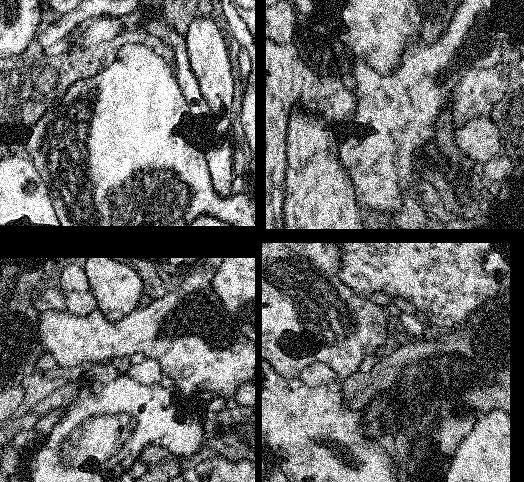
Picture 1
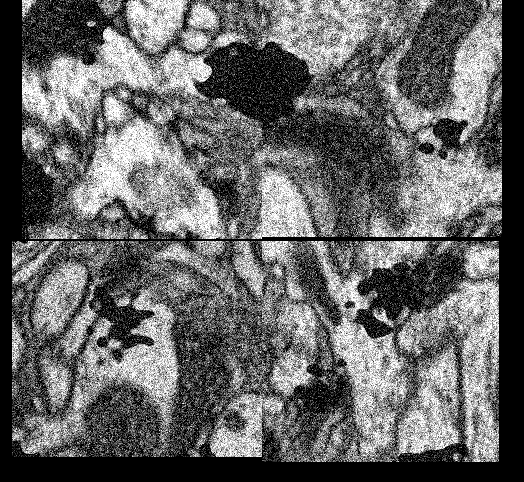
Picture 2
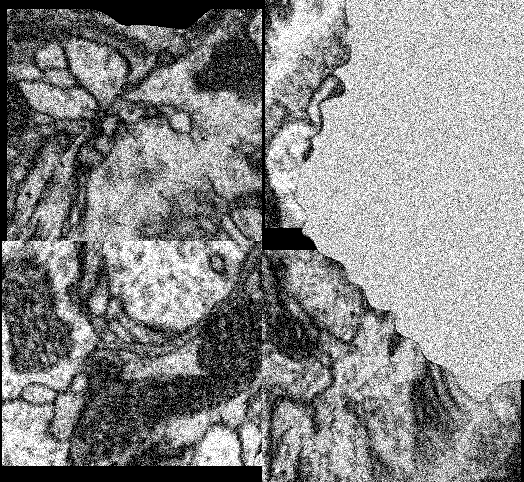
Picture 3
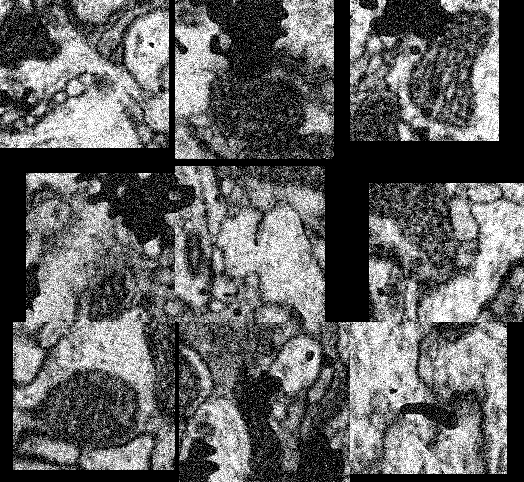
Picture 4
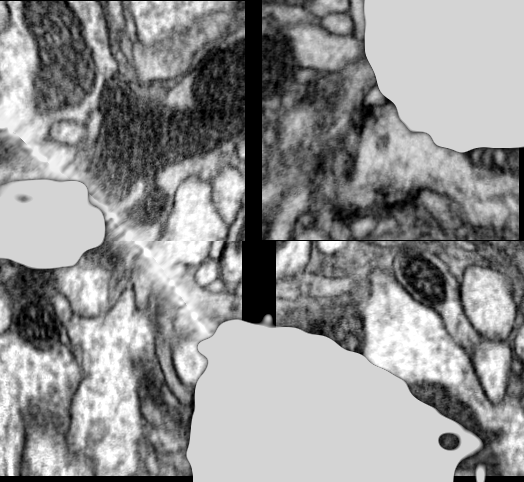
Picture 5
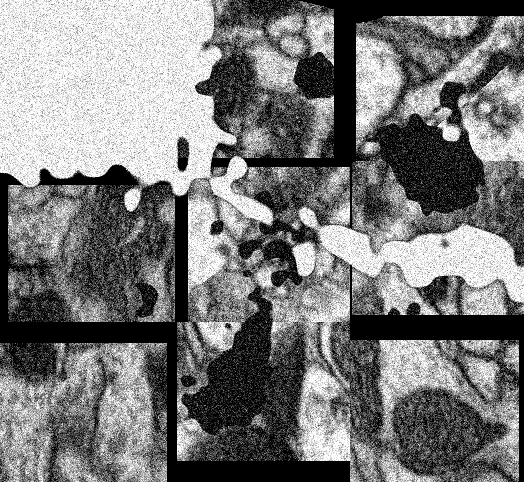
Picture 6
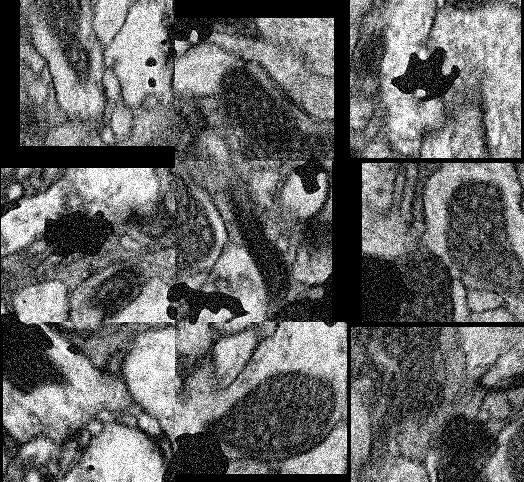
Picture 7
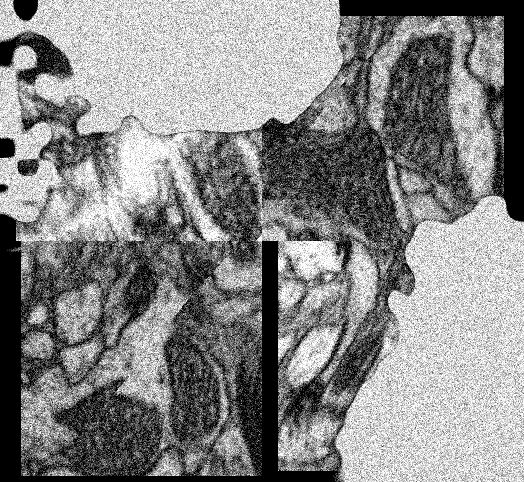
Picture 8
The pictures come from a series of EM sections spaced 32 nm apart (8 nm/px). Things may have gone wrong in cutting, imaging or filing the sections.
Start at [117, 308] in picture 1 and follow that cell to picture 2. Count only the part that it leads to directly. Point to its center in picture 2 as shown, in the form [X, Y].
[149, 18]

